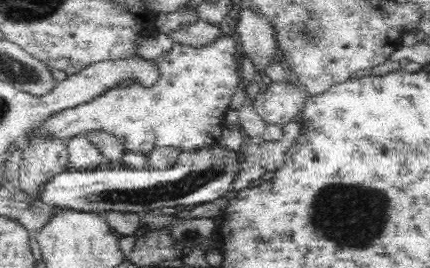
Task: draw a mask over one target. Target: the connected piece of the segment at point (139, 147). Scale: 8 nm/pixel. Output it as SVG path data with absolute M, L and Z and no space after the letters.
M218 33L206 43L173 43L170 51L158 55L156 59L146 60L158 77L155 83L146 86L139 77L130 75L106 92L96 95L94 99L80 103L68 109L53 113L43 123L53 133L68 139L78 133L104 132L114 135L122 141L122 145L132 154L148 154L158 146L177 147L179 151L192 151L221 139L221 131L225 127L226 111L230 109L232 95L237 93L243 85L241 70L238 68L238 51L236 51L234 36Z

